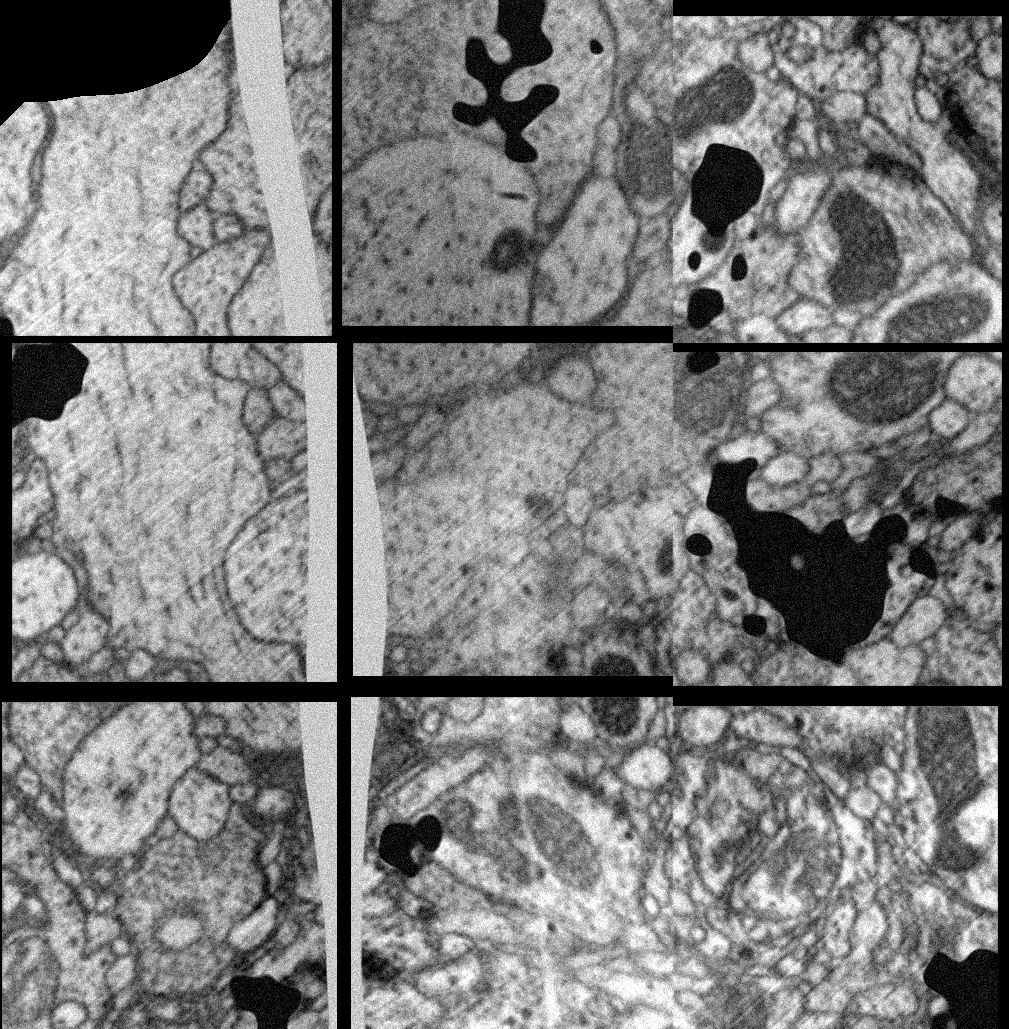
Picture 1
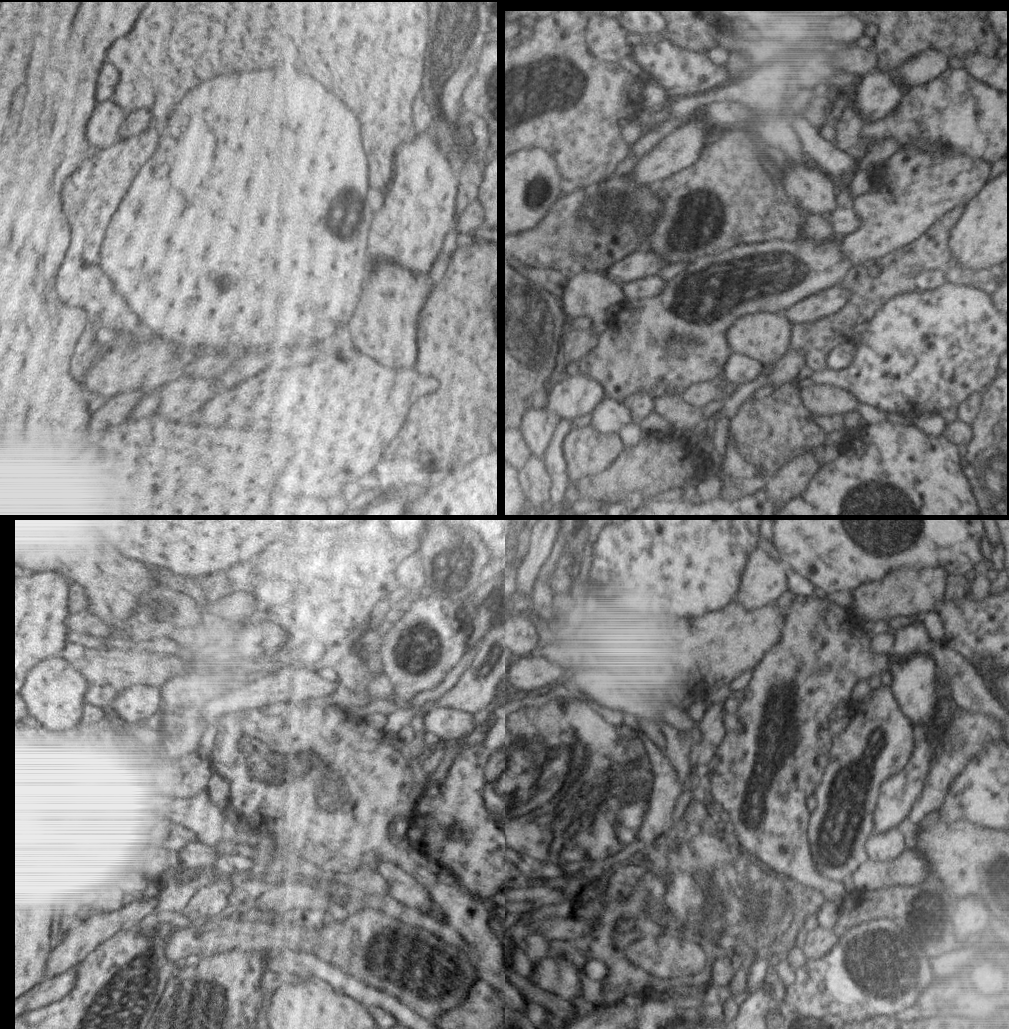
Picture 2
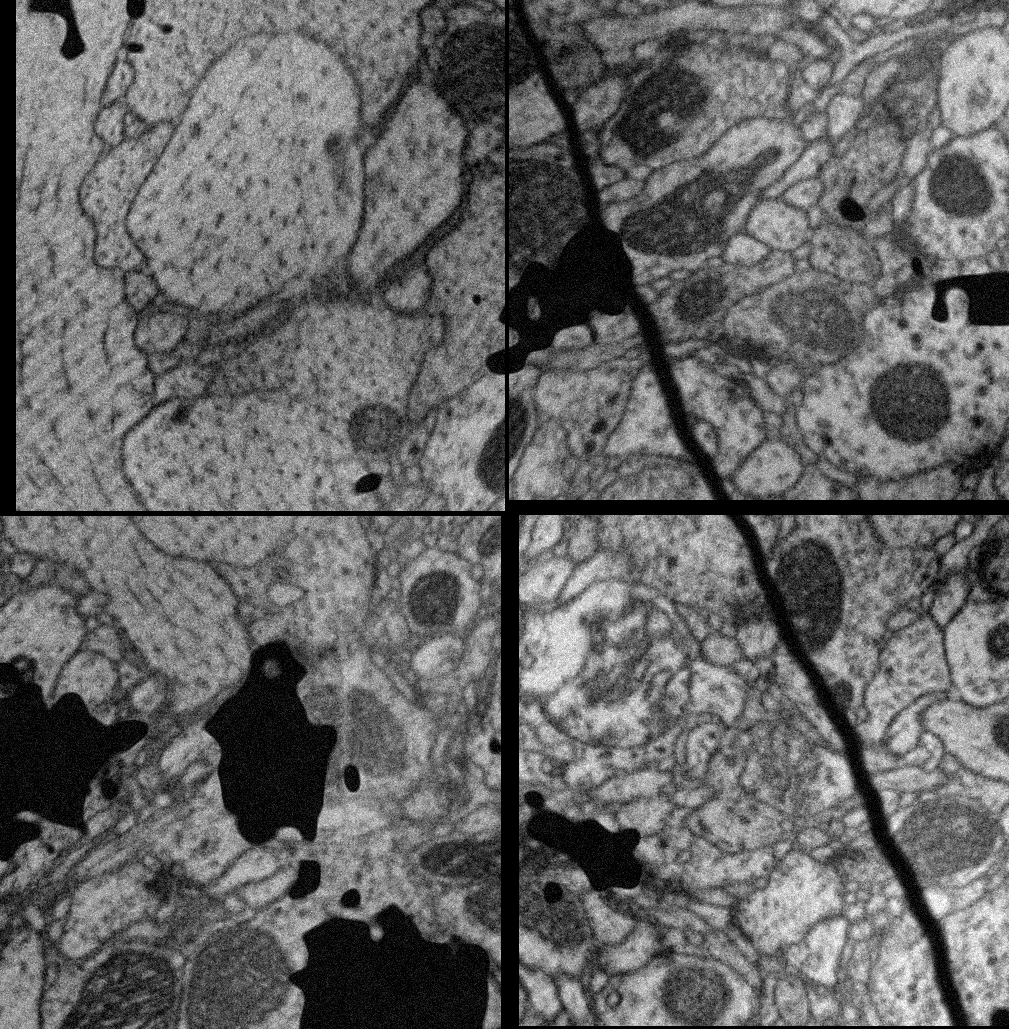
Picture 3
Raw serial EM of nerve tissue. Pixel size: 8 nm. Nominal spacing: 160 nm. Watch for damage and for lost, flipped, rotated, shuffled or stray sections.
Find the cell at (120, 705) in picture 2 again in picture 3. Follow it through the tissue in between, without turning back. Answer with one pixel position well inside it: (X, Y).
(151, 693)

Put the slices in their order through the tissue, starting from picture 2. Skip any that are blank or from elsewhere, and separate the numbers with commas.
2, 1, 3

